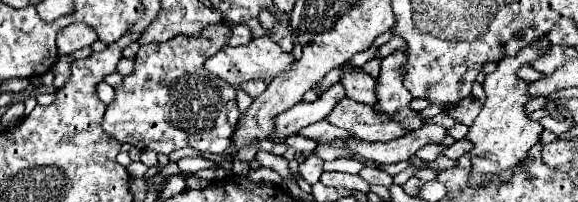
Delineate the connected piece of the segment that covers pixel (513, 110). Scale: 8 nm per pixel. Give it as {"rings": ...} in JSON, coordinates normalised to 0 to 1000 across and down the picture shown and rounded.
{"rings":[[[929,188],[926,208],[912,218],[905,248],[898,248],[891,277],[874,277],[863,297],[860,347],[843,366],[836,406],[836,446],[843,465],[843,505],[836,515],[829,574],[815,614],[808,653],[808,693],[818,703],[818,842],[811,901],[818,921],[829,921],[836,901],[846,901],[849,881],[884,881],[884,832],[912,782],[912,752],[926,703],[933,703],[933,673],[939,653],[939,624],[933,594],[919,594],[919,574],[908,545],[908,515],[922,495],[915,465],[915,406],[901,396],[894,376],[894,347],[908,317],[922,317],[929,287],[939,287],[950,267],[950,198]]]}

